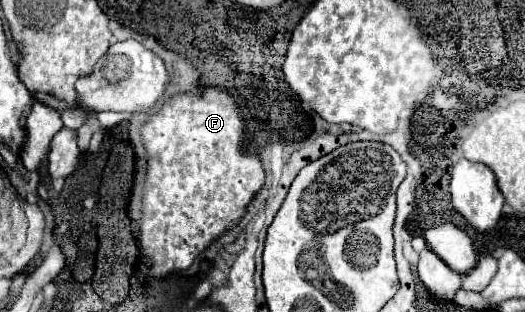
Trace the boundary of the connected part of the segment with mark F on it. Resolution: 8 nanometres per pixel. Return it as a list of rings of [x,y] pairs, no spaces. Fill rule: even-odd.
[[[203,89],[199,93],[175,93],[159,113],[147,117],[141,125],[141,139],[147,149],[147,175],[141,199],[139,243],[151,265],[141,269],[141,279],[165,279],[171,273],[187,271],[189,265],[215,239],[233,229],[245,215],[251,199],[261,191],[265,181],[263,165],[257,157],[243,153],[243,117],[231,95],[219,89]]]

